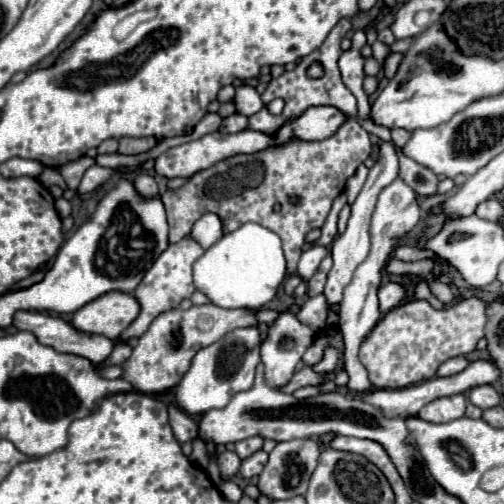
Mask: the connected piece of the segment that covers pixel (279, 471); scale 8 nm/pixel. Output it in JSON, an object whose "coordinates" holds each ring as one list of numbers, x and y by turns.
{"coordinates":[[294,439,294,441,278,443,270,451,268,463,264,465,264,471,260,473,258,489,266,493,270,499,290,499,296,495,304,495,308,489,310,475,316,469,318,455,320,455,320,443,312,439]]}

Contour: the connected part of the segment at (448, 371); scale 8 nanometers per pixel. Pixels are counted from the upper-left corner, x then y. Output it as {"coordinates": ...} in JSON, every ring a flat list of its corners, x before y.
{"coordinates":[[452,357,452,359,444,361,444,363,438,367,438,377,456,375,456,373,464,371,466,367,468,367,468,359,466,359,466,357]]}

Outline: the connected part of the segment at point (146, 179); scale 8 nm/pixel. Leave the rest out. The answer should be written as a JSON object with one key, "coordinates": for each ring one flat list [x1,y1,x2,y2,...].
{"coordinates":[[138,175,134,179,134,187,140,193,140,197,144,197,144,199,158,197,158,185,156,185,154,177,150,177,150,175]]}

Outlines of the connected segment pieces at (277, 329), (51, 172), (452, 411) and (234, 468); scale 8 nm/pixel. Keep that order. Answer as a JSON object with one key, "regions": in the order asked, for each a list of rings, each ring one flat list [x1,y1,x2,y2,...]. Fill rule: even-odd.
{"regions":[[[280,311,276,321,272,325,268,325,268,335,262,341,260,347,260,355,262,355,262,363,264,363,264,377,266,383,274,389,280,389,282,385,286,385,298,365,298,361,302,359,302,355,306,353,306,349,314,343,314,335,316,331,312,331,308,325,304,325,292,311]],[[46,167,42,173,40,173,40,181,44,187,50,187,50,185,58,185,62,189,66,189,66,181,64,177,60,175,58,169,52,169,52,167]],[[450,395,450,397,440,397,440,399,424,405,424,409,420,409,418,417,424,421,432,421,432,423,448,423,452,419,462,417,464,409,466,409,464,395]],[[226,449,222,455,218,455,218,467,220,467,220,473,222,473,222,479,230,479,238,473,238,467,240,467,240,457]]]}

